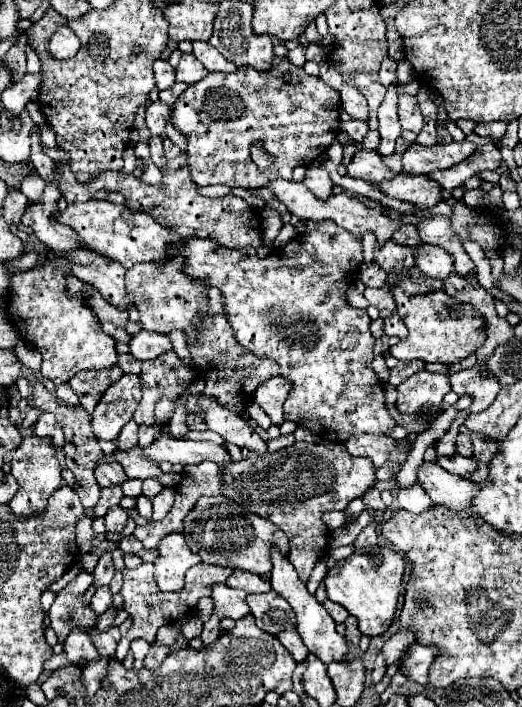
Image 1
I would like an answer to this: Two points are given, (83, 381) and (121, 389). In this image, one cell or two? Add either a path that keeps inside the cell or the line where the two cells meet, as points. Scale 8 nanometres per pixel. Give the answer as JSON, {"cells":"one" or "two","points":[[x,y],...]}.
{"cells":"two","points":[[91,415],[102,394],[116,380],[119,380],[123,374]]}

